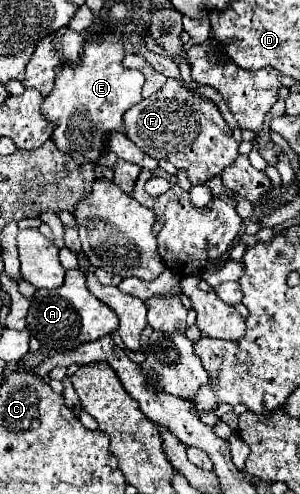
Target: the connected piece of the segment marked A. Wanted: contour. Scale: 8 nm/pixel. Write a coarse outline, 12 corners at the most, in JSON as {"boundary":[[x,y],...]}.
{"boundary":[[70,269],[38,289],[28,331],[74,349],[118,329],[118,317]]}

